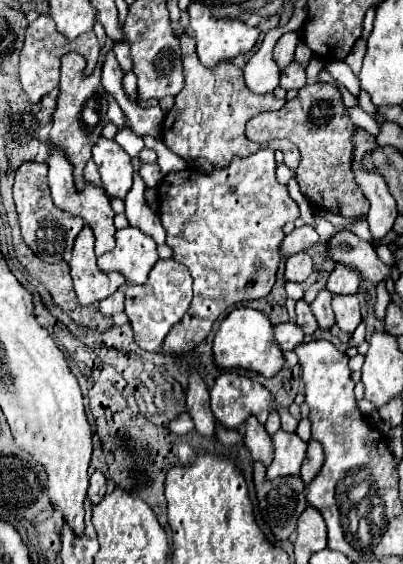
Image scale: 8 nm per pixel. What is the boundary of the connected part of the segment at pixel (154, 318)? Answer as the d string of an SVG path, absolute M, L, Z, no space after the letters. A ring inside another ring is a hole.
M158 259L144 285L126 285L126 315L134 329L136 343L152 353L160 353L160 345L174 323L182 319L192 299L192 277L188 269L174 259Z

